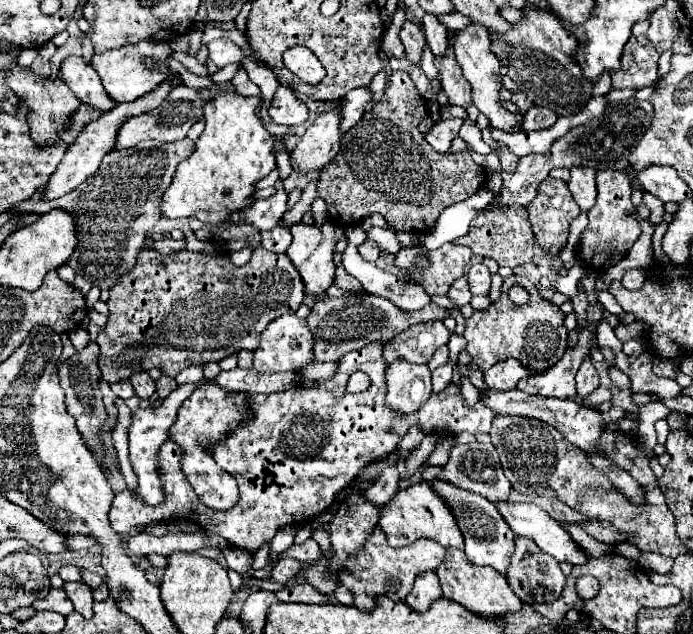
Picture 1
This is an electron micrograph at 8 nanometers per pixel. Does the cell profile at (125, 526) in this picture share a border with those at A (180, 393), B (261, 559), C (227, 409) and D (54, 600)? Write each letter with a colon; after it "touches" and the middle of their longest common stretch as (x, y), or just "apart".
A: touches (159, 479)
B: touches (261, 546)
C: touches (216, 464)
D: apart

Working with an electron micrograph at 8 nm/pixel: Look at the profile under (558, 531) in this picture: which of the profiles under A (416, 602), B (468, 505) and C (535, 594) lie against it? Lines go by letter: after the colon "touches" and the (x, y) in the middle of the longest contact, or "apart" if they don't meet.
A: apart
B: touches (505, 520)
C: touches (539, 548)

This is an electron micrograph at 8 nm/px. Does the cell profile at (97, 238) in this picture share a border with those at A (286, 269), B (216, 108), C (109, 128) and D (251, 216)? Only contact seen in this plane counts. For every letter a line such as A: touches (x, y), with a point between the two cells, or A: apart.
A: touches (128, 269)
B: touches (172, 179)
C: touches (80, 183)
D: apart

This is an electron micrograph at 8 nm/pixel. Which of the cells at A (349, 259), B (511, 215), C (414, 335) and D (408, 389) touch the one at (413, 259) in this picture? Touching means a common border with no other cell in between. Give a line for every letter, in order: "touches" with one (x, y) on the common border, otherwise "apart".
A: touches (419, 285)
B: touches (463, 245)
C: apart
D: apart

